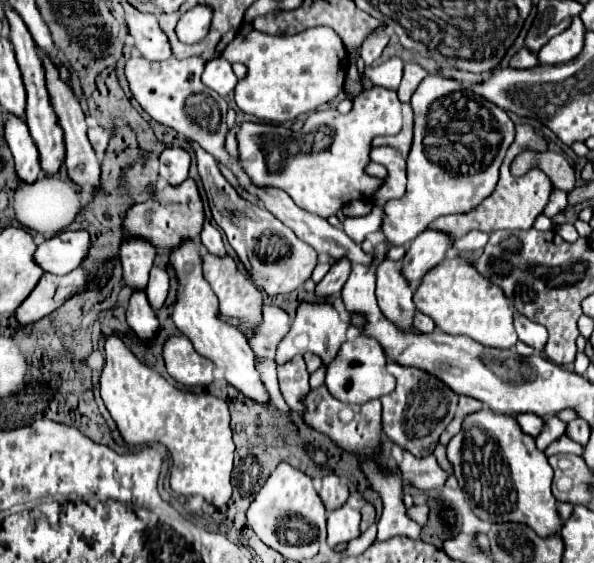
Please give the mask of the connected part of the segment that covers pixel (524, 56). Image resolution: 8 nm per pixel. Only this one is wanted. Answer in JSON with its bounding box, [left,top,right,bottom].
[510,48,538,68]

